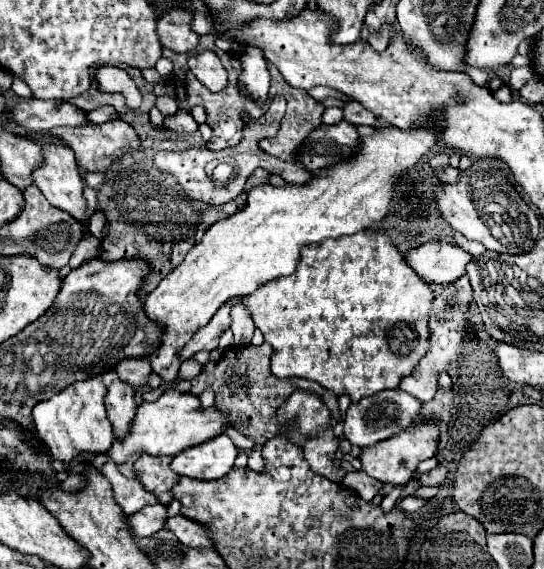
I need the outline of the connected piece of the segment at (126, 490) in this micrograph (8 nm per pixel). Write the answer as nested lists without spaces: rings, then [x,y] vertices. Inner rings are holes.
[[[111,460],[103,466],[101,472],[103,472],[103,474],[107,476],[107,480],[111,482],[115,500],[117,500],[117,504],[123,508],[125,514],[135,514],[135,512],[139,512],[143,506],[159,504],[155,494],[149,494],[147,490],[143,490],[143,486],[141,486],[139,480],[129,480],[129,478],[125,478],[125,476],[117,470],[117,466],[115,466]]]

